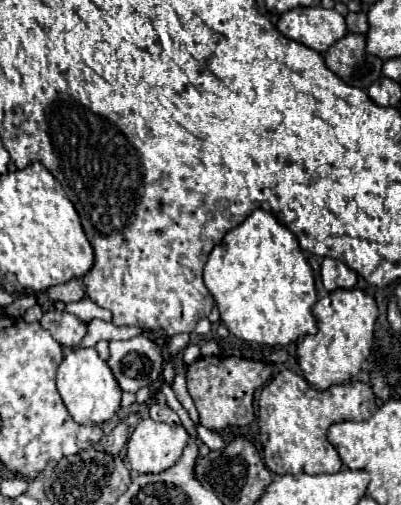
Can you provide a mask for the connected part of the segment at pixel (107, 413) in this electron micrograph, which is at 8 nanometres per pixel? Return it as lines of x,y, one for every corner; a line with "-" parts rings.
73,348
65,354
63,362
57,368
57,390
63,398
63,404
67,406
71,418
77,424
87,424
87,422
95,422
95,424
103,424
107,420
111,420
115,416
115,412
119,410
119,402
121,402
121,388
117,384
117,380
111,374
111,368
107,366
105,360
99,358
99,354
95,352
95,348

